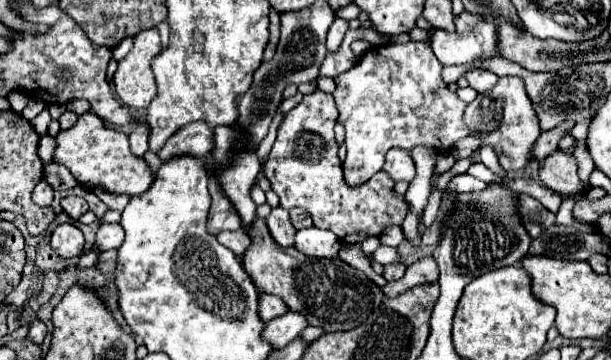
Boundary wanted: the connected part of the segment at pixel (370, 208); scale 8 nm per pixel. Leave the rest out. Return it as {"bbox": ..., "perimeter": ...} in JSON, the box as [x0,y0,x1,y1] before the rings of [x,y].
{"bbox":[264,89,410,243],"perimeter":[[[316,89],[314,93],[304,95],[304,99],[282,119],[278,127],[276,143],[264,165],[264,173],[272,185],[272,191],[280,197],[280,207],[306,209],[312,215],[314,225],[318,229],[332,231],[342,243],[362,243],[368,237],[380,237],[388,225],[402,225],[404,217],[410,213],[410,203],[406,201],[404,195],[398,195],[394,191],[394,181],[386,177],[386,171],[378,171],[366,185],[360,187],[346,185],[342,175],[342,163],[338,159],[338,143],[334,139],[336,119],[338,119],[338,109],[330,93]]]}

